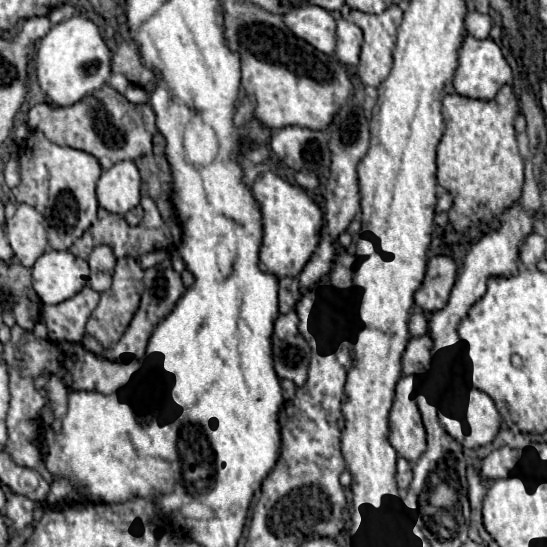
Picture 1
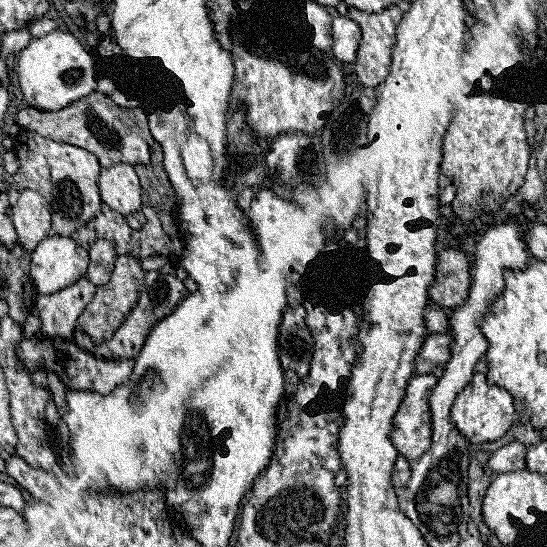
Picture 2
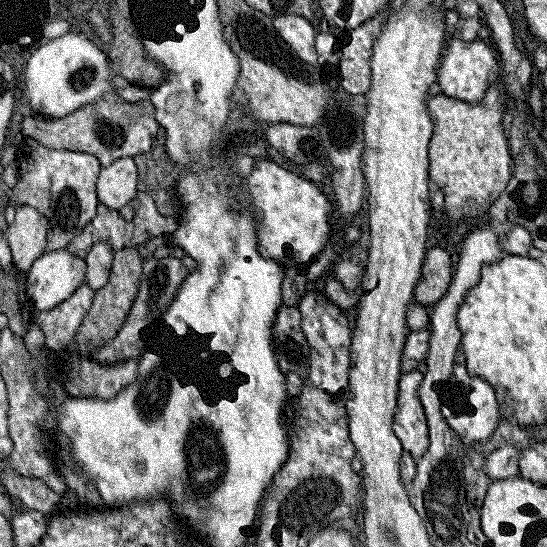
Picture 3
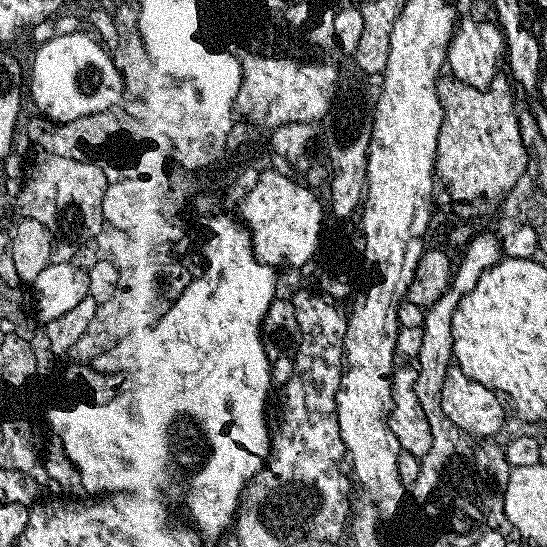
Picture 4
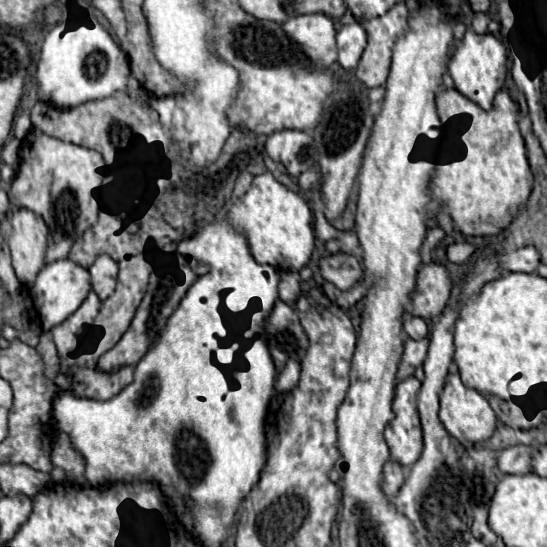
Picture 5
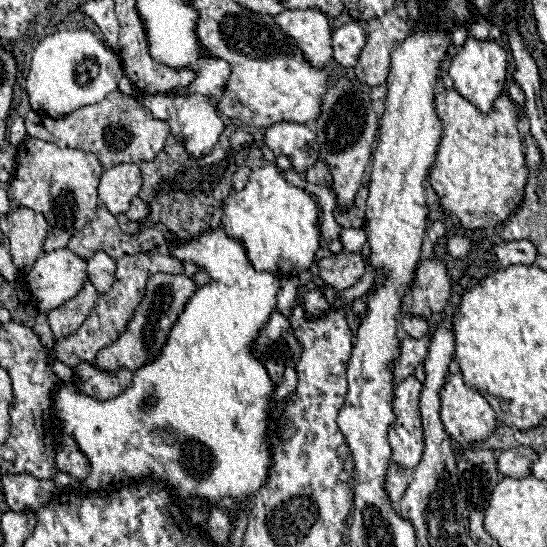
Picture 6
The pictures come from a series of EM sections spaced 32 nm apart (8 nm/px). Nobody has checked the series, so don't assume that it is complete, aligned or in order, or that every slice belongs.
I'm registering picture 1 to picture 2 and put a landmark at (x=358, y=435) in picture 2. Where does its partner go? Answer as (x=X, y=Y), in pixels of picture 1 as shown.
(x=358, y=436)

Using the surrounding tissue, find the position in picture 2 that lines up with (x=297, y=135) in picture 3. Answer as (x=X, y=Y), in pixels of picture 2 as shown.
(x=296, y=147)

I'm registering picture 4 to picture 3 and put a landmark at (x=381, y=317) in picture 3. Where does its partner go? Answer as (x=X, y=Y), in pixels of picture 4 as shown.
(x=376, y=307)

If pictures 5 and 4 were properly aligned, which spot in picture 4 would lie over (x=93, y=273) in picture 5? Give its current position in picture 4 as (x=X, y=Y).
(x=93, y=278)

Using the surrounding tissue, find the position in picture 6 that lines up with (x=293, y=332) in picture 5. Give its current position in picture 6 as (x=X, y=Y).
(x=288, y=342)

